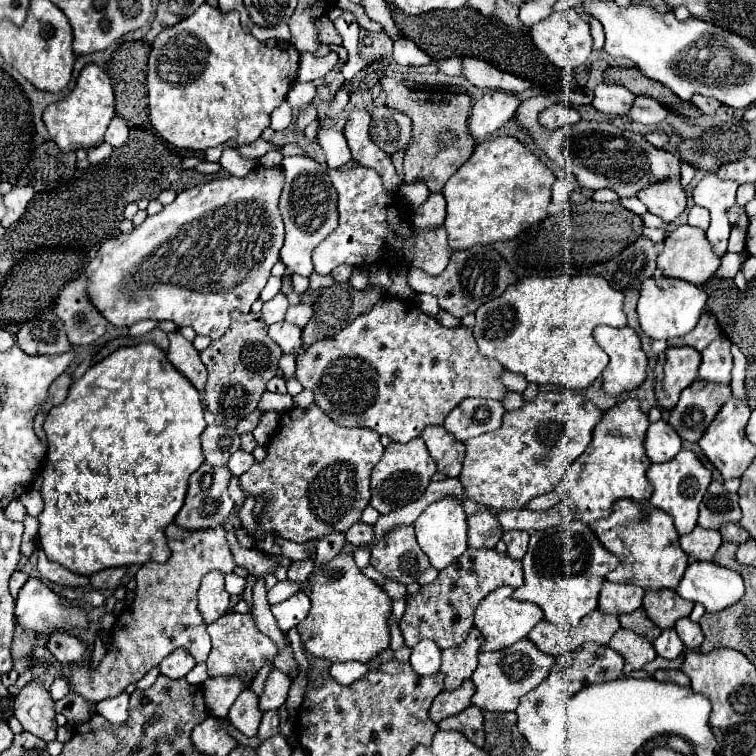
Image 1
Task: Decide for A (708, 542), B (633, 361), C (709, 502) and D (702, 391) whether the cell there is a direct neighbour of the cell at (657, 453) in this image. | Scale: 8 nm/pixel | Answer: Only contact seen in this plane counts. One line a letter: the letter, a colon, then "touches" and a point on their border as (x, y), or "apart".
A: apart
B: apart
C: apart
D: touches (674, 429)

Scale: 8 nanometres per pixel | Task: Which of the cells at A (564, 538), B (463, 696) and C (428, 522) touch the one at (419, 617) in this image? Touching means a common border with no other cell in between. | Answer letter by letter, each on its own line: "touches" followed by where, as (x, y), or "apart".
A: touches (523, 575)
B: apart
C: touches (455, 561)

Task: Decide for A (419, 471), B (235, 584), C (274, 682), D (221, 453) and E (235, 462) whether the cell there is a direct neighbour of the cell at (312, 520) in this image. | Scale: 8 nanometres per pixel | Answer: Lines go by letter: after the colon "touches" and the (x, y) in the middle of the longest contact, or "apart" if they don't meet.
A: touches (371, 473)
B: apart
C: apart
D: apart
E: touches (247, 470)

